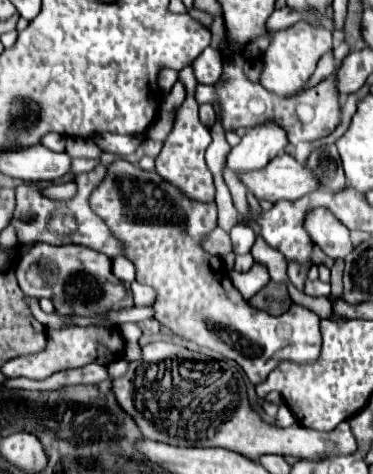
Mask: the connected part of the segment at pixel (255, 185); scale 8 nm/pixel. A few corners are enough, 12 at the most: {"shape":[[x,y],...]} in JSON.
{"shape":[[286,152],[240,180],[258,200],[292,202],[320,188]]}

